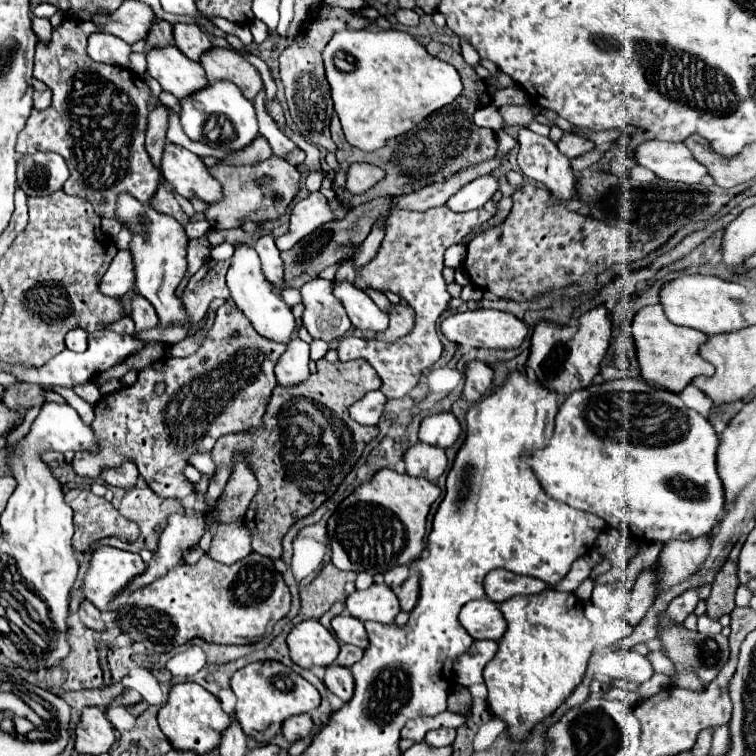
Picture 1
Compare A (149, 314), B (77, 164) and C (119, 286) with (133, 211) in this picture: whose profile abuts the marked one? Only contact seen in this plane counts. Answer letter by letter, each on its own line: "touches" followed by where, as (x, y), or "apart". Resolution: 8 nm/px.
A: touches (152, 305)
B: touches (127, 194)
C: touches (133, 268)

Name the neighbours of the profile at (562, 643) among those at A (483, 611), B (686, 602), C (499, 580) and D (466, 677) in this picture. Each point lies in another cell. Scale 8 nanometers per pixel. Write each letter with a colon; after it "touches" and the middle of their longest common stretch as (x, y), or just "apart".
A: touches (505, 620)
B: apart
C: touches (523, 594)
D: touches (490, 661)

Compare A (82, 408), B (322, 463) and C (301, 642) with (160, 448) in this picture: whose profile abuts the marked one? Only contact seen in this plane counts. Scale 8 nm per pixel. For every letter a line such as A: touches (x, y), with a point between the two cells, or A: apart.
A: touches (93, 415)
B: touches (252, 429)
C: apart

